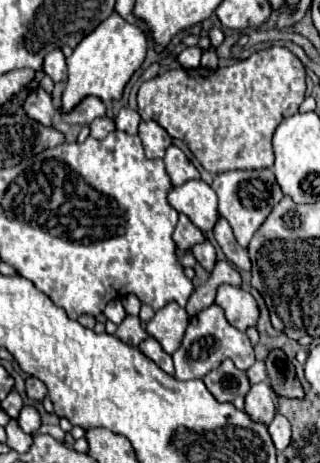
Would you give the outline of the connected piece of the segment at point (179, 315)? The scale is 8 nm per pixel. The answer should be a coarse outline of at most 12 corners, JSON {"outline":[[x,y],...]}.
{"outline":[[172,301],[146,323],[166,353],[174,353],[188,319]]}

